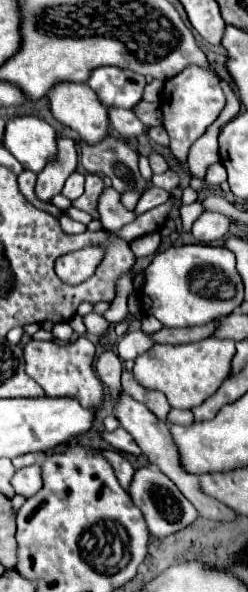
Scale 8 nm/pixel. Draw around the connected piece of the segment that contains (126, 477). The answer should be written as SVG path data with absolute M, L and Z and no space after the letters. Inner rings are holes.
M104 450L104 456L114 466L114 472L118 476L118 480L120 480L120 486L124 490L128 490L128 486L132 482L132 476L134 476L134 468L130 466L130 462L124 456L120 456L118 452L114 452L114 450Z

